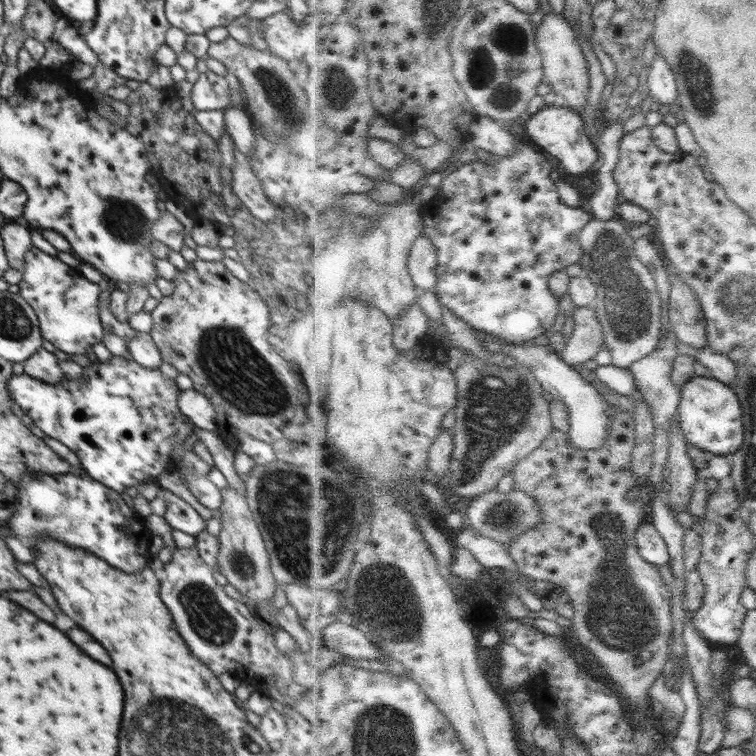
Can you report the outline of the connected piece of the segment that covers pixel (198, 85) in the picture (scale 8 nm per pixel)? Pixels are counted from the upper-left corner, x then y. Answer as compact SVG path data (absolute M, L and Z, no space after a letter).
M200 74L193 84L190 98L197 110L223 111L231 102L228 83L222 77Z

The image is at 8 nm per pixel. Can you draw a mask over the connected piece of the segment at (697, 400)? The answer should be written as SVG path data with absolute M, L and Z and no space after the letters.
M696 376L682 388L682 392L679 418L689 442L714 454L727 455L740 451L746 442L745 408L735 390L713 376Z

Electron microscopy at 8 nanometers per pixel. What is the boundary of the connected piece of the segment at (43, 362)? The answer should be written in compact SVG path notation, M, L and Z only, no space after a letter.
M40 347L29 359L23 362L24 373L54 386L54 384L60 384L65 378L59 367L59 362L60 360L56 358L53 352Z

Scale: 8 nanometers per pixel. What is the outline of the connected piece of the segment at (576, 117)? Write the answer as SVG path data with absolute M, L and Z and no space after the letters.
M544 106L524 124L523 129L535 144L544 148L550 156L559 159L560 164L572 175L584 174L594 164L601 164L602 154L593 141L594 137L590 130L586 127L584 116L573 107Z

